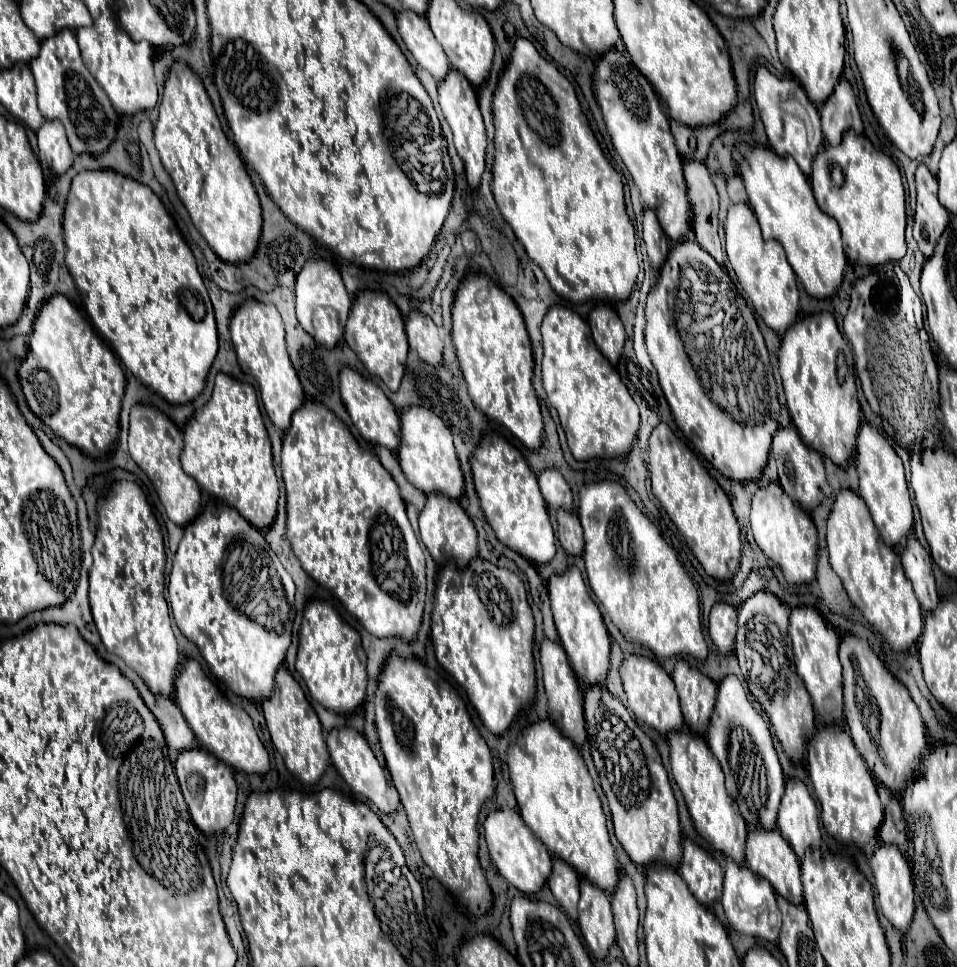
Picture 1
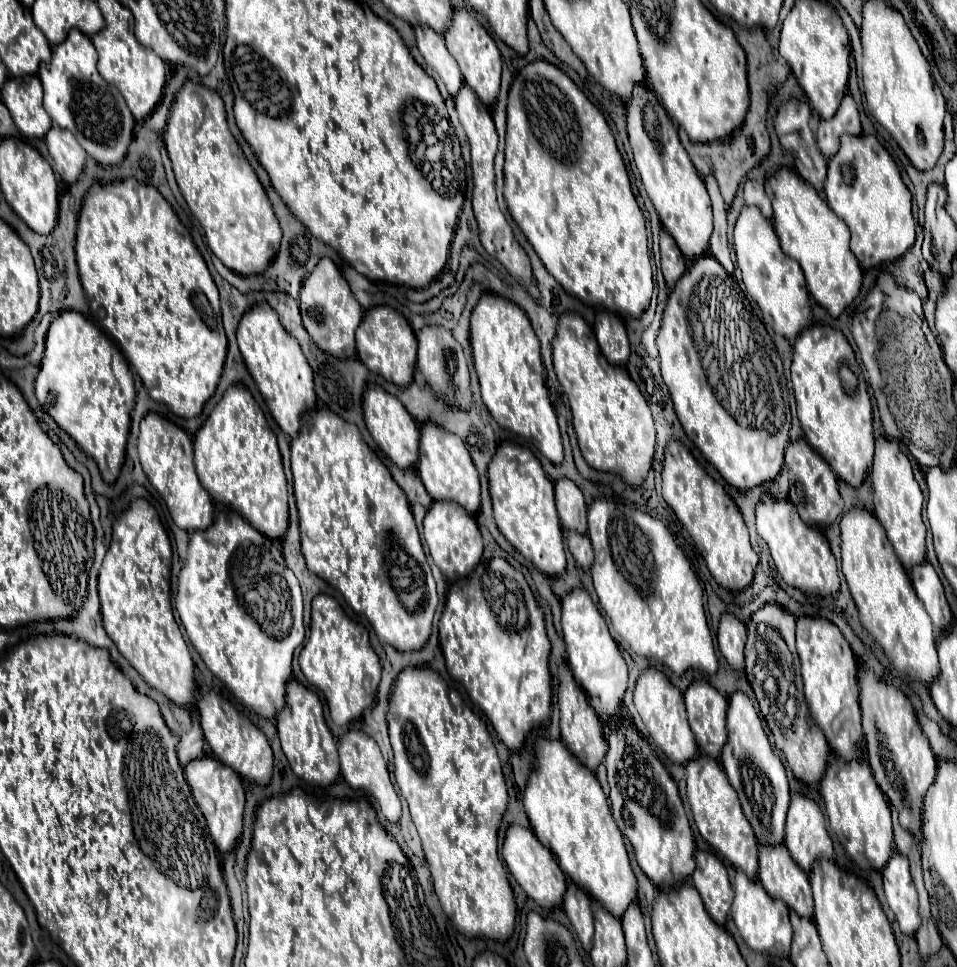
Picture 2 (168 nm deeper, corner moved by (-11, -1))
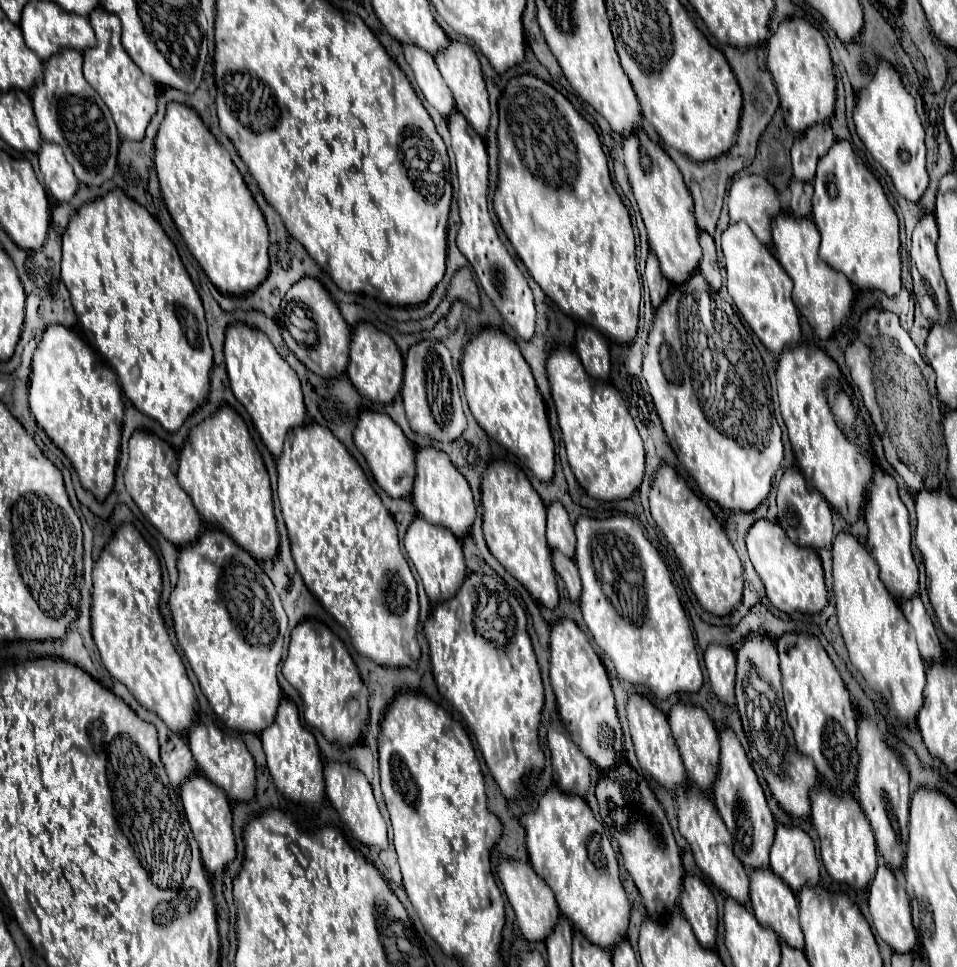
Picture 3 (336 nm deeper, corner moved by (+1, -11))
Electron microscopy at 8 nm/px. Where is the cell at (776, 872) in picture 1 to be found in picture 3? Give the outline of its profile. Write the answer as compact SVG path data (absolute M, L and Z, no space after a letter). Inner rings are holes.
M752 870L750 872L750 904L752 904L756 920L762 926L772 928L780 936L780 940L784 940L788 946L792 946L796 950L804 948L804 936L802 936L800 922L798 922L796 896L788 884L780 882L780 878L776 878L776 874L772 874L772 870Z

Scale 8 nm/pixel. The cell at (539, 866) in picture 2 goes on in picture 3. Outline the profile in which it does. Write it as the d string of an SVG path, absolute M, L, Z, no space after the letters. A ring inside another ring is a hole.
M512 860L500 862L498 878L504 886L504 892L512 904L512 908L514 908L516 922L518 922L522 936L532 942L546 940L560 918L560 910L556 906L552 890L548 890L548 884L542 878L536 878L536 872L532 870L532 866L528 866L526 862L512 862Z

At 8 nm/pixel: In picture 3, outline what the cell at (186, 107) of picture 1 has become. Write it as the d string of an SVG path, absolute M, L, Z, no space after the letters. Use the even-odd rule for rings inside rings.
M168 104L154 140L154 164L166 208L210 282L230 296L254 292L268 276L268 228L230 154L186 104Z

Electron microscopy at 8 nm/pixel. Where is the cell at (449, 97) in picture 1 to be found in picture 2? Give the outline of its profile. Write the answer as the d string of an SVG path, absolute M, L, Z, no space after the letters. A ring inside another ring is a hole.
M464 84L460 88L460 92L454 98L454 106L456 112L460 116L460 122L464 126L464 132L468 136L470 142L470 150L472 150L472 170L474 170L474 194L472 194L472 206L474 206L474 216L478 220L480 226L480 242L484 244L486 252L490 256L494 256L498 262L502 262L506 266L506 270L516 278L522 280L522 284L536 296L536 286L532 280L532 268L530 268L530 260L526 256L526 252L518 246L518 242L512 236L512 230L504 218L504 214L498 208L496 202L496 192L494 192L494 156L498 150L498 134L492 122L492 114L490 108L486 104L480 102L480 98L476 96L476 92L472 92L472 88L468 88L468 84Z

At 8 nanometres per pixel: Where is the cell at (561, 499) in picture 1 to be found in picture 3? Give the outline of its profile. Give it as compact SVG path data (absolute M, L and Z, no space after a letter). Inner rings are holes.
M560 502L548 506L548 524L546 524L546 538L552 550L560 550L568 558L574 558L576 550L576 536L574 526L568 520L568 514Z

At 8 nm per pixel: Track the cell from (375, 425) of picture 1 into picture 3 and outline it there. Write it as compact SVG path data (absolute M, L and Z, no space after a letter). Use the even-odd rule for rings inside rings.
M364 412L358 420L358 426L354 430L354 444L366 458L370 472L376 480L376 484L390 496L390 498L410 498L416 464L414 464L414 448L408 442L408 438L402 434L400 426L388 418L386 414L378 412Z

